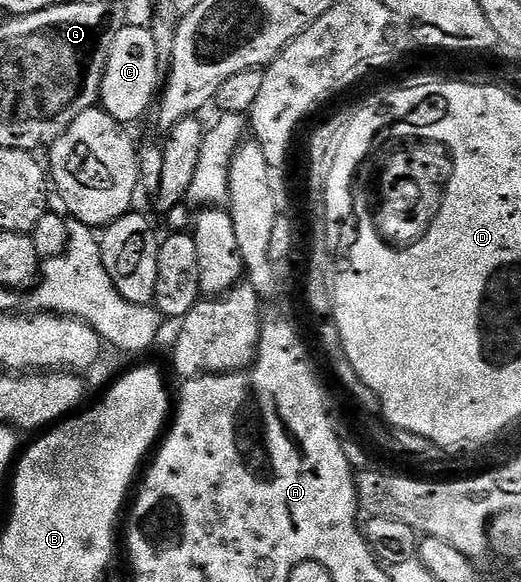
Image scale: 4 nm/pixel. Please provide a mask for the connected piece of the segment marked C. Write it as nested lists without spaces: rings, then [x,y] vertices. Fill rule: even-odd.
[[[126,24],[122,26],[121,31],[109,43],[109,55],[103,72],[103,84],[99,99],[100,109],[107,111],[114,120],[122,124],[139,121],[148,112],[149,105],[152,102],[154,105],[155,99],[158,97],[159,79],[162,74],[163,71],[159,68],[159,56],[155,52],[155,36],[152,29],[148,25],[132,26],[132,24]]]

